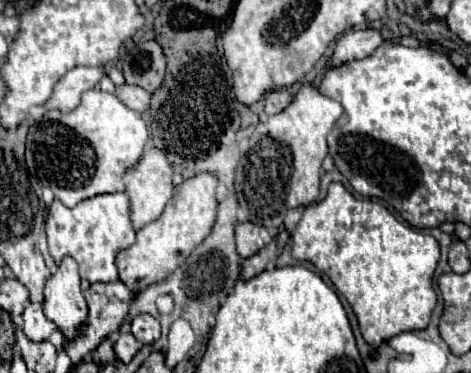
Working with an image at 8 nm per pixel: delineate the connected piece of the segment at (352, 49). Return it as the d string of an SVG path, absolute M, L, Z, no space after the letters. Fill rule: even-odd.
M373 29L347 31L337 41L335 51L333 51L331 59L329 59L329 65L331 67L339 67L343 63L349 63L349 61L355 61L355 59L363 59L363 57L371 55L381 43L383 43L381 33L377 33Z

